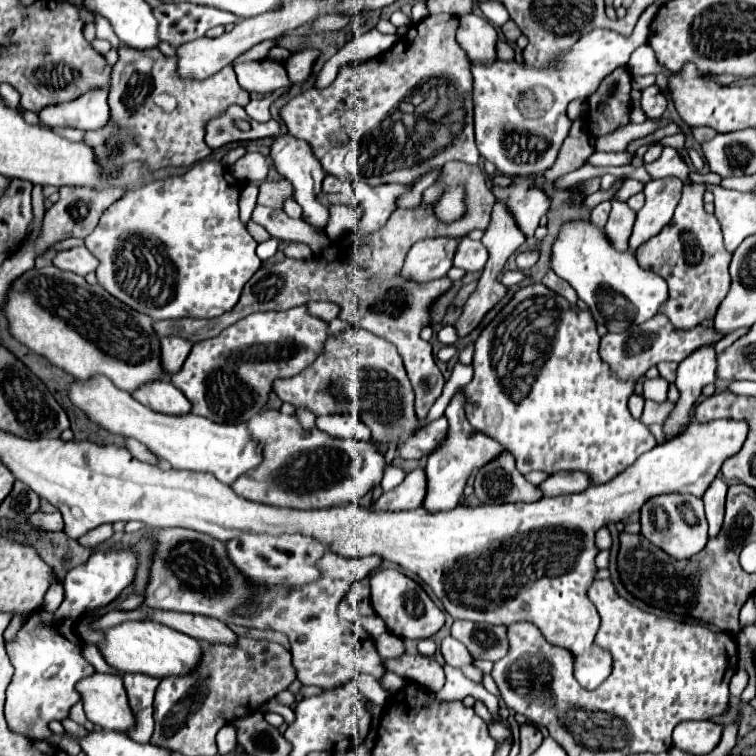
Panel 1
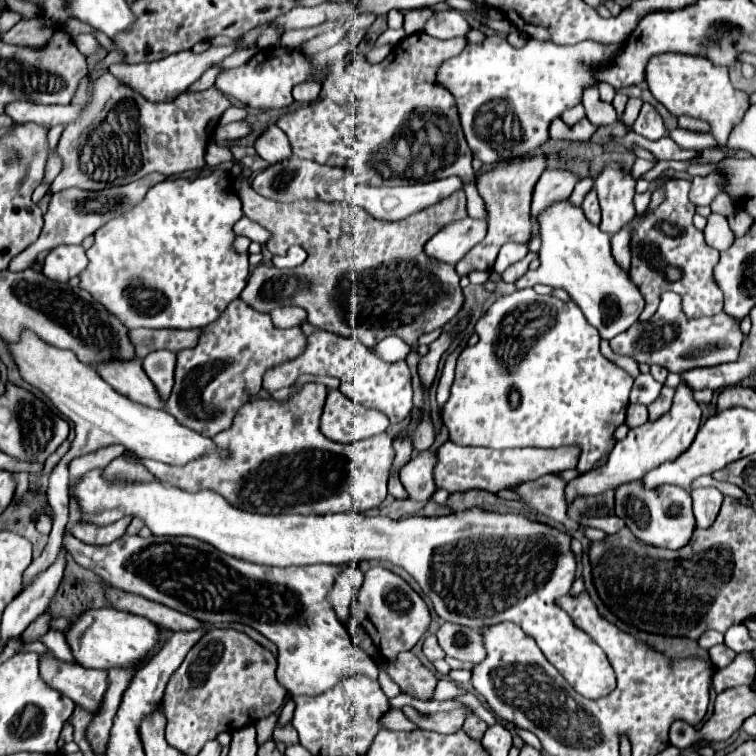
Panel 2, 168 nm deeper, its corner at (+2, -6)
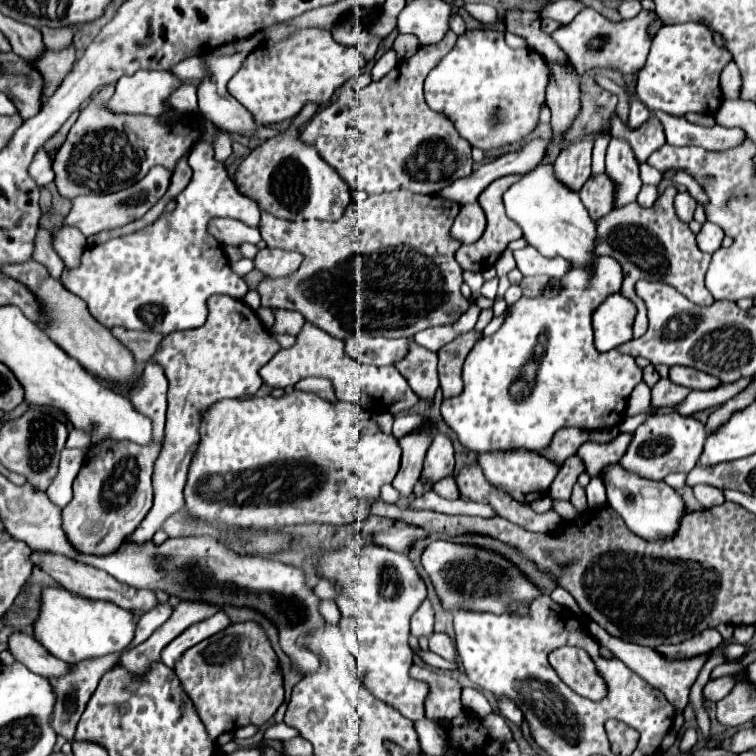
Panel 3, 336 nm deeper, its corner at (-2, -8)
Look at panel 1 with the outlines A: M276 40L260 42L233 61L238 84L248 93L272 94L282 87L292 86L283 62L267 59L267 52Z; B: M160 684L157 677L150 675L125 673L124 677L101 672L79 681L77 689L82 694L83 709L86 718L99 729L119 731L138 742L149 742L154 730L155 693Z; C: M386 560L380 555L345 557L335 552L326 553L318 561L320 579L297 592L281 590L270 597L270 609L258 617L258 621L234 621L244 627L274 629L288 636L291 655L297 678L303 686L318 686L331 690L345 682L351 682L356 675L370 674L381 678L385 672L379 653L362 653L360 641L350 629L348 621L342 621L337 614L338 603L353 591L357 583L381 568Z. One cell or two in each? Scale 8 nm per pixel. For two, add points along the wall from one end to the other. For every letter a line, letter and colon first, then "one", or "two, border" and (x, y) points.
A: two, border (266, 58), (243, 59), (233, 64)
B: two, border (123, 678), (122, 681), (126, 689), (129, 707), (136, 715), (135, 729), (126, 732)
C: one

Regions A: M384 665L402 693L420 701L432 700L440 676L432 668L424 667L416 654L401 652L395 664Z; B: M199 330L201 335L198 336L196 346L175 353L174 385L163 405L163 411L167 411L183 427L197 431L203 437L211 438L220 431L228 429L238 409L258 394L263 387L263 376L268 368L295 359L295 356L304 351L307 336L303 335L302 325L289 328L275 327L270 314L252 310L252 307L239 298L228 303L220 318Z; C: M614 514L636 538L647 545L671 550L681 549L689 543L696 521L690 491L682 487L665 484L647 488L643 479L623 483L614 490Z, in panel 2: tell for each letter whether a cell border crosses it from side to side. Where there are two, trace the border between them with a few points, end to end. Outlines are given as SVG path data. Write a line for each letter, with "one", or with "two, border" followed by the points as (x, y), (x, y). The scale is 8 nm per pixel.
A: one
B: one
C: one

